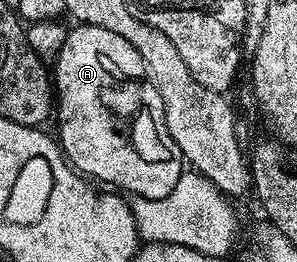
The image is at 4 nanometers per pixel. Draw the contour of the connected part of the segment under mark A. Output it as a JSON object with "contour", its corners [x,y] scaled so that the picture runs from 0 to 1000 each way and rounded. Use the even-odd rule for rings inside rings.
{"contour":[[[303,103],[242,107],[205,179],[205,195],[185,214],[178,237],[178,370],[189,389],[212,385],[212,420],[199,431],[199,462],[212,473],[212,511],[195,511],[192,534],[202,569],[212,576],[212,595],[226,603],[229,618],[263,656],[290,668],[296,679],[316,683],[323,695],[350,691],[350,698],[333,698],[360,714],[384,714],[428,744],[485,752],[488,760],[556,760],[556,744],[569,744],[569,729],[582,729],[582,714],[596,714],[596,683],[609,683],[609,668],[623,656],[623,618],[616,584],[596,561],[596,546],[582,546],[582,515],[562,508],[556,424],[539,405],[529,332],[508,321],[505,305],[485,302],[485,294],[488,267],[475,210],[461,210],[455,183],[444,172],[428,172],[421,149],[377,141],[374,126],[350,111],[313,111]]]}

